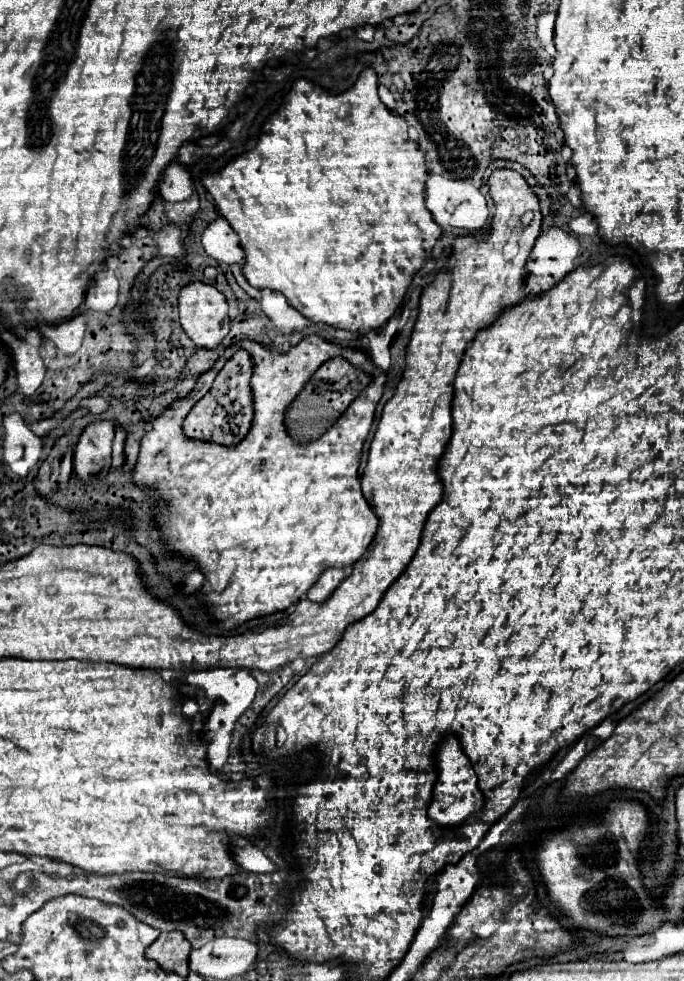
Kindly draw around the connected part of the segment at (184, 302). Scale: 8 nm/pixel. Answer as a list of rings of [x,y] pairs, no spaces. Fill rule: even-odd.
[[[193,282],[187,284],[181,294],[179,294],[179,316],[181,316],[181,326],[187,332],[187,336],[195,342],[197,348],[207,348],[213,350],[221,344],[221,340],[229,334],[229,306],[225,296],[203,282]]]

